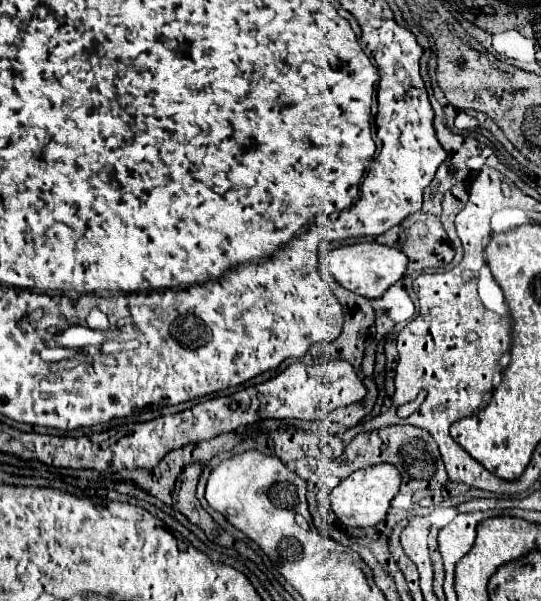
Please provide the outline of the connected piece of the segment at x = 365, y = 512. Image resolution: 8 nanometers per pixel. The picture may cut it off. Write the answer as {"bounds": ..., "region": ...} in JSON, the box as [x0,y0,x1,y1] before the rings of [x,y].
{"bounds":[329,464,401,528],"region":[[[377,464],[369,466],[365,470],[353,472],[349,478],[341,480],[329,494],[331,508],[337,514],[339,522],[347,528],[369,528],[385,520],[385,514],[389,510],[389,502],[399,492],[401,476],[399,470],[391,464]]]}

